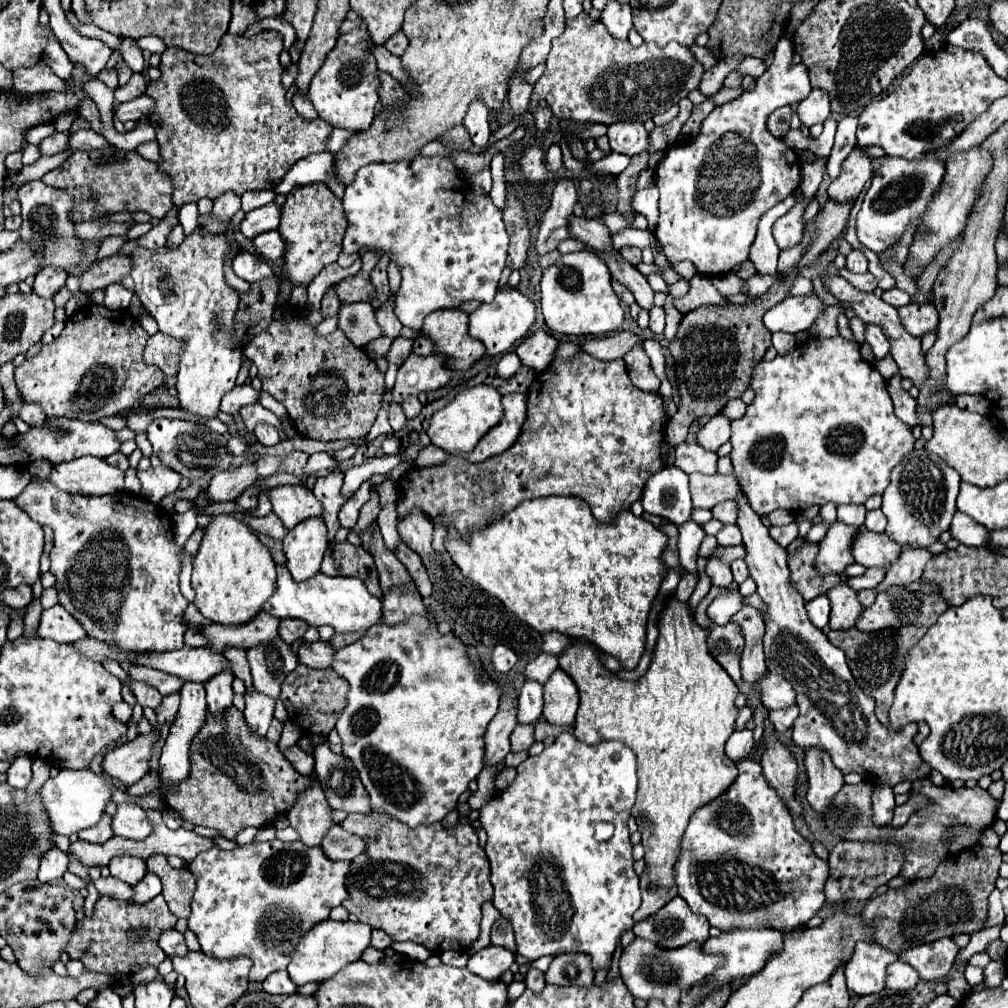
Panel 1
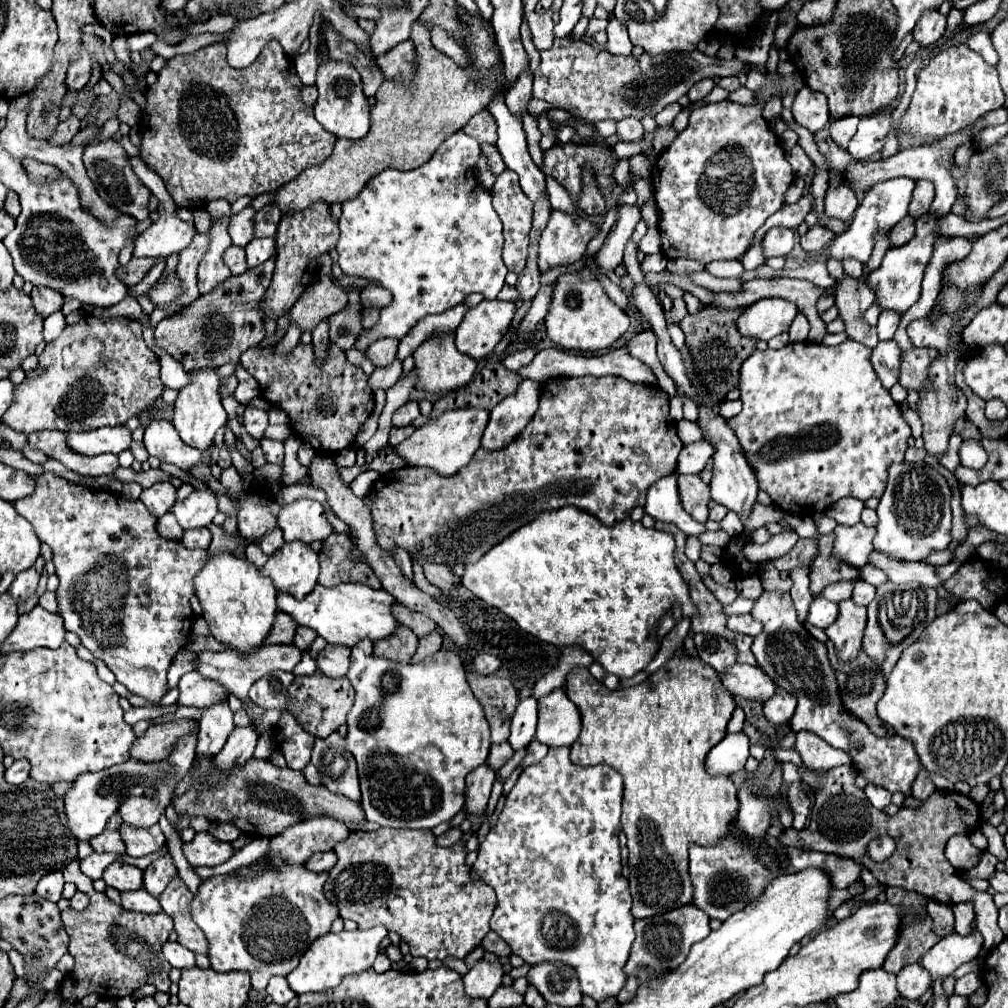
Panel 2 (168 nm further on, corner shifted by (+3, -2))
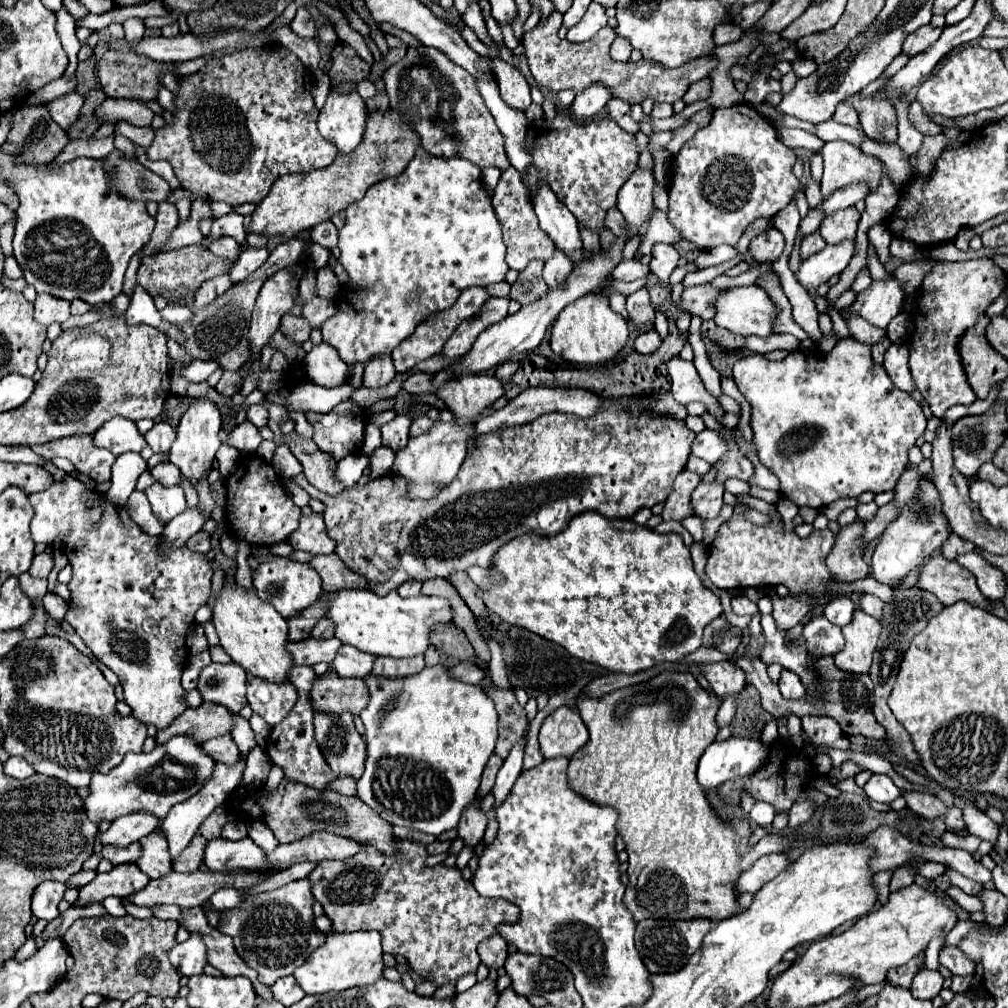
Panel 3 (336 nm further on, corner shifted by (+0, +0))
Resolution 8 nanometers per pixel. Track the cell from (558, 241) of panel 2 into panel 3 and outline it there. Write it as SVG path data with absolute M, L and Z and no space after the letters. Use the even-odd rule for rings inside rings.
M556 249L544 267L544 281L548 283L548 287L556 287L556 283L560 283L560 279L564 279L568 271L572 271L572 263L574 261L562 249Z

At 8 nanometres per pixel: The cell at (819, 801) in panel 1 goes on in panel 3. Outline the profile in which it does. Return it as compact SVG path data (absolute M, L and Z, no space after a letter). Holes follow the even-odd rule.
M806 715L802 719L802 729L808 737L808 743L812 747L826 747L826 749L850 749L850 739L848 735L842 733L840 725L830 719L830 717L816 717L816 715Z

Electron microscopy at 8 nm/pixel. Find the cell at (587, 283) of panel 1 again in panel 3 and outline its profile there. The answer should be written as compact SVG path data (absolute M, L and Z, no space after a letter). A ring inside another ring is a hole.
M600 293L584 295L576 303L570 303L554 321L550 331L550 347L556 355L562 355L566 361L580 365L598 365L616 357L628 339L628 323L622 315L612 311L608 297Z

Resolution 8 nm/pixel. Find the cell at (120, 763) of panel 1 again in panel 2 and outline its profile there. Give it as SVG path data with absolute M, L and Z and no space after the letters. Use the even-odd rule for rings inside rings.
M175 719L163 725L151 725L143 737L139 737L131 747L131 757L141 761L161 761L173 753L175 743L193 733L197 725L195 719Z

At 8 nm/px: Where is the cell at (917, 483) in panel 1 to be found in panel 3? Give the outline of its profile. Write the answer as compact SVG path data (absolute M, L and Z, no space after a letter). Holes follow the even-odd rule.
M912 467L904 469L904 473L900 475L894 487L892 501L898 507L898 515L880 535L874 557L872 557L872 575L884 585L892 585L900 581L904 575L908 575L912 569L924 563L924 559L940 551L940 547L948 541L952 533L950 523L942 511L940 493L928 475L922 475Z

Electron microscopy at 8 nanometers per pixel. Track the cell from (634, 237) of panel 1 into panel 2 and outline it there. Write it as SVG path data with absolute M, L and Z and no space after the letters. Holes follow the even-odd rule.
M649 229L647 231L647 235L639 243L639 251L645 253L645 255L661 253L661 239L659 239L659 231L657 229Z

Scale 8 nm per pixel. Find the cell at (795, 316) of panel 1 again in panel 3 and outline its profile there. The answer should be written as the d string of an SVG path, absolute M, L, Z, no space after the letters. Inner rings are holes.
M758 285L732 287L716 301L716 325L736 335L768 337L772 335L778 307Z

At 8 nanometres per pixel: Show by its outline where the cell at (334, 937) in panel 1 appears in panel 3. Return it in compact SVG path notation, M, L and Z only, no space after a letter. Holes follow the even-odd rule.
M354 931L354 933L328 933L326 943L312 951L302 967L294 971L298 985L308 995L344 991L348 987L364 987L382 977L382 945L378 931Z

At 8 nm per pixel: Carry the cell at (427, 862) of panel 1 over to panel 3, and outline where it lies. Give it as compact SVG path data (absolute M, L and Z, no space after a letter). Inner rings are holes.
M394 839L396 853L384 855L372 843L360 843L360 853L346 861L322 861L312 871L312 893L316 901L324 907L326 915L332 919L334 931L364 931L376 929L382 935L384 953L402 955L408 959L412 969L422 977L432 977L432 981L440 987L446 981L454 983L460 975L476 971L480 957L476 947L482 939L496 933L500 923L514 923L518 919L520 909L500 897L480 897L470 881L466 881L458 867L446 865L426 865L426 845L410 839Z

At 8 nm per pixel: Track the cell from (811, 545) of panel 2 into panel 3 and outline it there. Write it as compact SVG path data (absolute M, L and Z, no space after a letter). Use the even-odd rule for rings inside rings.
M744 503L734 509L734 515L728 523L722 523L716 543L710 547L706 575L720 589L766 589L778 583L784 583L790 593L810 591L816 599L830 595L826 583L832 581L826 569L826 555L834 545L834 533L830 529L812 531L810 537L800 539L796 533L784 533L784 523L778 512L770 514L768 527L756 527L742 517Z

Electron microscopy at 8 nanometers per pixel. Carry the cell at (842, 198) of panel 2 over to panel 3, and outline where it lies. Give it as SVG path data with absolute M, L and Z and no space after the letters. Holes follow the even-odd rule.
M856 207L840 209L836 213L830 213L822 225L820 225L820 235L828 243L840 243L844 239L854 239L856 237L856 227L860 221L860 211Z

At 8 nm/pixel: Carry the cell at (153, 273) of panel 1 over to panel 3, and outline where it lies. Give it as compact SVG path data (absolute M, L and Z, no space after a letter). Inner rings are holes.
M208 397L194 399L190 403L190 407L186 409L186 413L182 415L182 419L178 423L178 437L170 449L170 463L174 463L184 477L192 479L192 483L196 483L206 471L210 471L214 455L216 455L218 447L222 445L220 435L218 435L220 427L222 427L222 421L220 421L218 405L214 401L210 401Z

